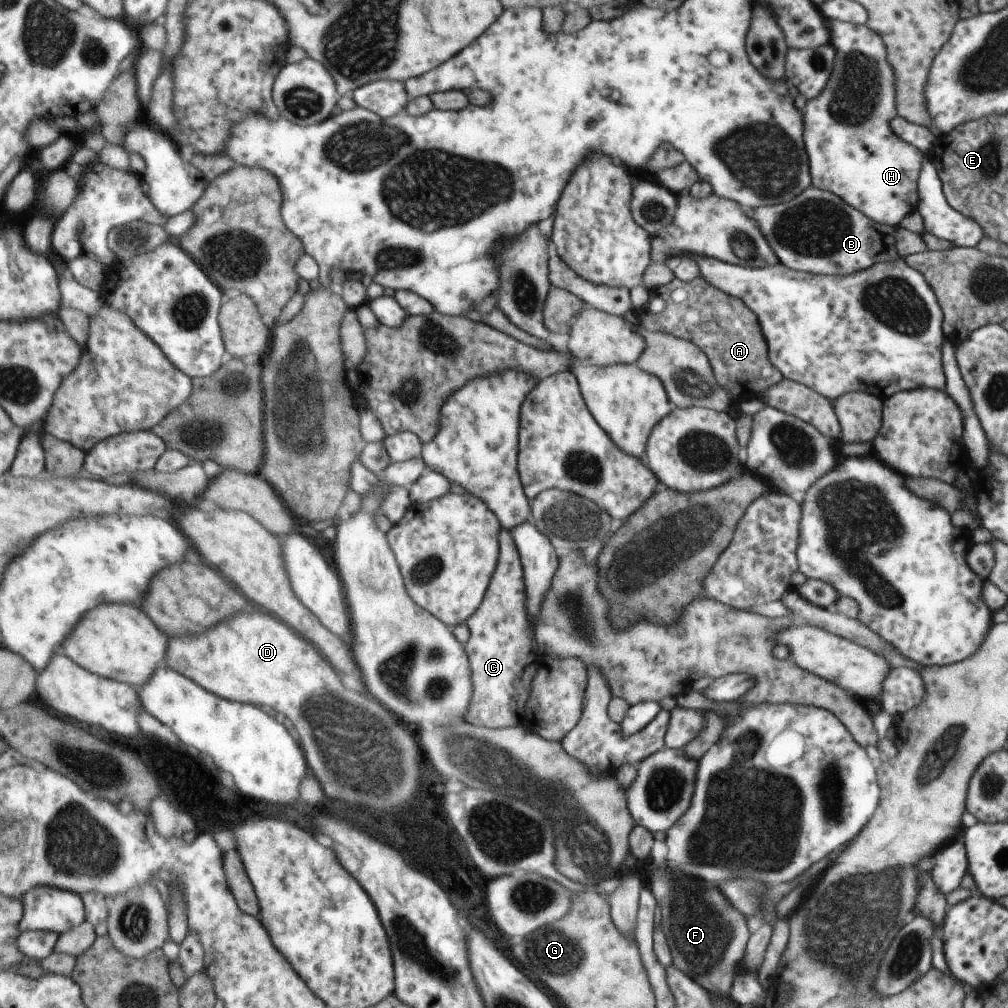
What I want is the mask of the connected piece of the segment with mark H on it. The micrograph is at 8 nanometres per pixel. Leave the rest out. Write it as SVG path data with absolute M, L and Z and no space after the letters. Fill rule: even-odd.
M829 21L831 33L831 45L835 48L837 56L835 56L834 66L831 69L829 80L823 92L813 99L807 99L803 108L803 116L807 116L807 132L803 132L803 136L807 136L807 156L811 156L811 185L818 189L833 193L835 196L846 201L855 210L862 212L866 217L870 217L872 221L882 225L889 225L892 228L897 227L898 222L908 214L914 212L918 206L918 175L921 174L921 168L925 163L927 155L916 149L914 145L902 141L896 136L890 127L890 120L896 116L895 108L895 89L894 89L894 69L886 60L886 47L882 36L878 32L869 28L866 23L862 25L854 25L843 21Z

